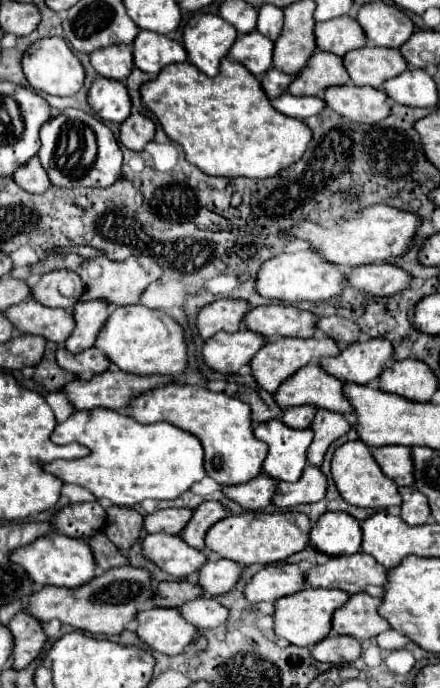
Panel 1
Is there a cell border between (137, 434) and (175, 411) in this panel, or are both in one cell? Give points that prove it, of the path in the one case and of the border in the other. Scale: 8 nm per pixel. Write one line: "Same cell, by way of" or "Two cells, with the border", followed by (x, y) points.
Two cells, with the border (124, 413), (144, 425), (166, 422), (178, 429), (182, 429), (183, 432), (191, 433), (194, 437), (197, 437), (204, 450), (204, 467), (207, 475)

